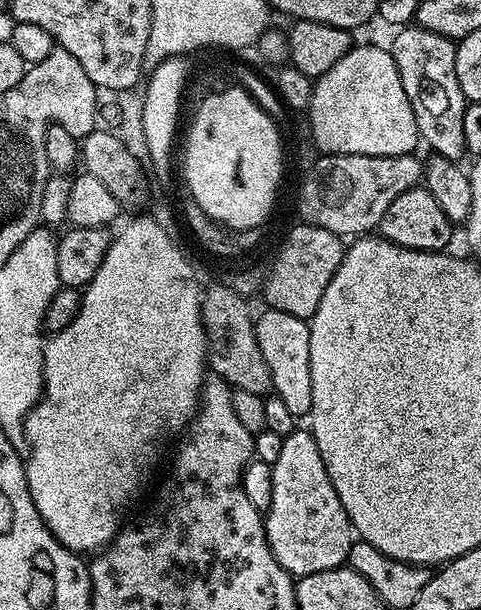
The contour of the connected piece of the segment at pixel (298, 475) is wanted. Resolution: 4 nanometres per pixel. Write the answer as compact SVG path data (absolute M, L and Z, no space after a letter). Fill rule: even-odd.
M295 429L284 438L280 458L272 465L272 505L264 512L266 540L280 565L295 577L308 573L320 573L324 569L341 567L350 558L352 528L350 518L340 505L340 497L328 477L328 469L320 457L320 445L306 429Z

